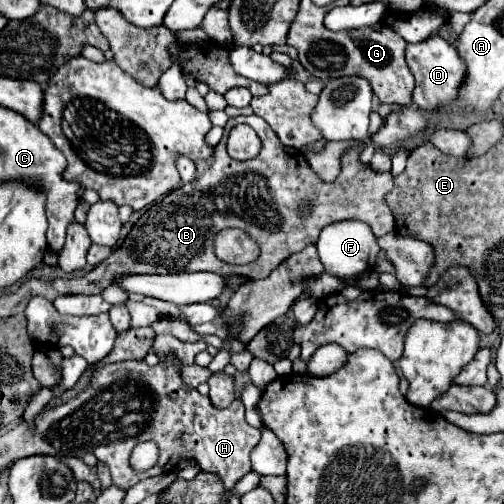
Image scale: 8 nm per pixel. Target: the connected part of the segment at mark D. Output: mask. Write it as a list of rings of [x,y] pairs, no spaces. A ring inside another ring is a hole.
[[[432,35],[420,43],[408,43],[406,63],[416,77],[412,105],[420,105],[424,109],[432,109],[432,105],[440,105],[440,101],[448,101],[448,97],[454,97],[456,89],[460,87],[460,81],[464,81],[464,61],[460,61],[456,49],[440,35]]]

